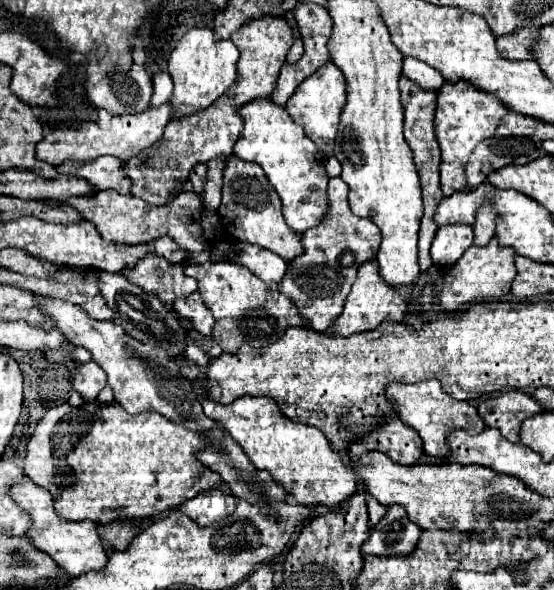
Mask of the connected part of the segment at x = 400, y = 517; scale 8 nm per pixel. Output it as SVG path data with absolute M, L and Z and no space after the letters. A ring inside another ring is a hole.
M392 507L372 529L370 537L362 545L364 555L408 555L414 551L422 529L412 523L404 507Z

